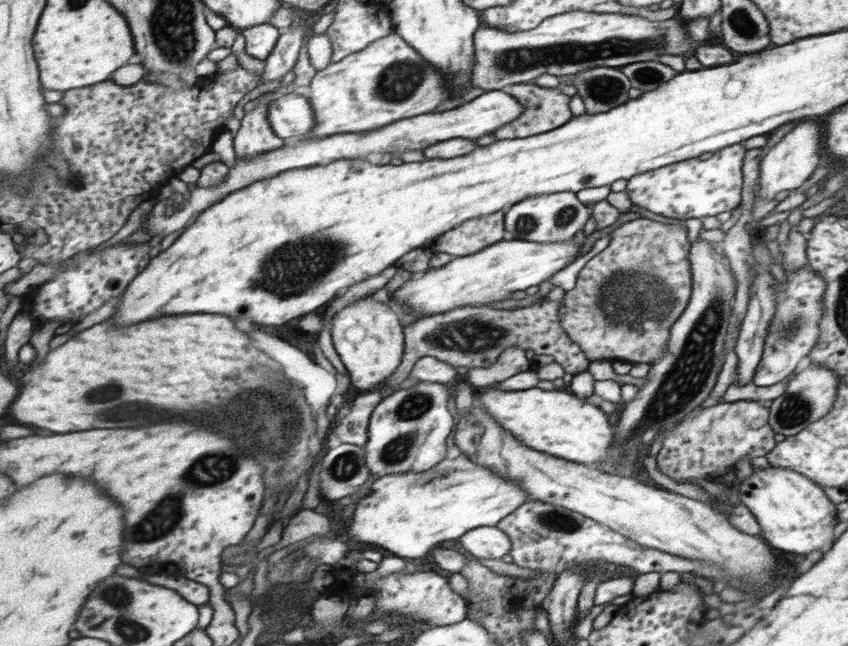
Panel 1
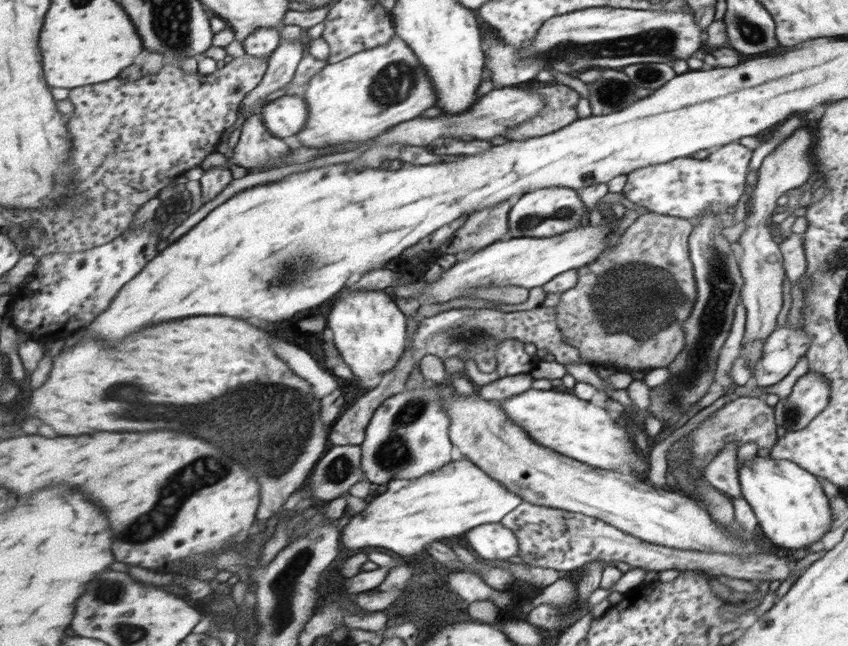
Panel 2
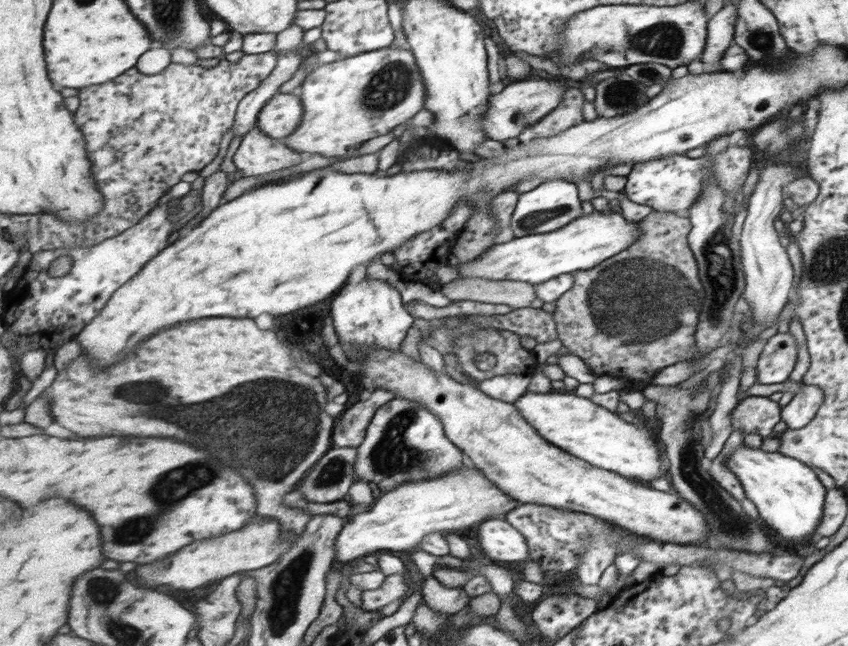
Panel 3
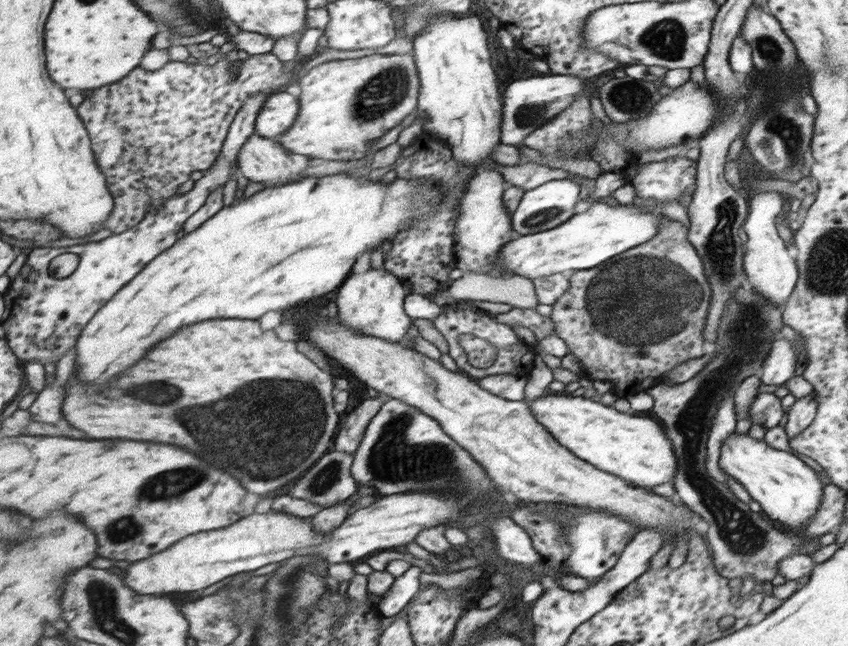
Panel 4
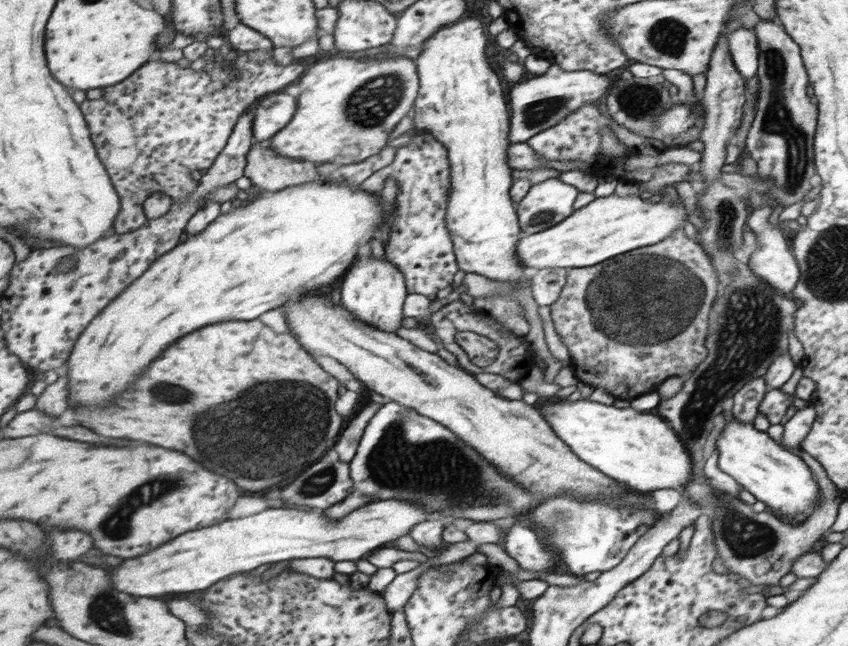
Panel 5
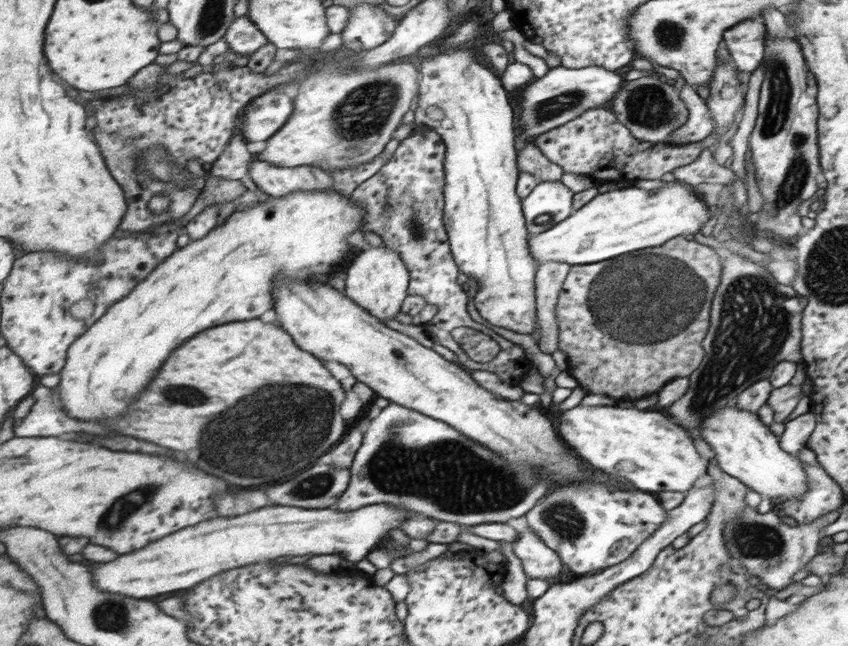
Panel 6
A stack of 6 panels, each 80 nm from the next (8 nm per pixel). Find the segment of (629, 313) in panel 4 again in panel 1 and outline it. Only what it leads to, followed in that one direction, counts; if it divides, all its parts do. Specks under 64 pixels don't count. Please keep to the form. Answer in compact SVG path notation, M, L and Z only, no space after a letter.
M645 217L621 224L610 233L609 242L602 252L582 268L576 287L565 292L561 308L562 327L591 360L654 363L661 355L666 355L671 328L690 300L689 290L692 288L689 286L692 286L693 277L687 252L690 248L685 226L681 224L659 224Z

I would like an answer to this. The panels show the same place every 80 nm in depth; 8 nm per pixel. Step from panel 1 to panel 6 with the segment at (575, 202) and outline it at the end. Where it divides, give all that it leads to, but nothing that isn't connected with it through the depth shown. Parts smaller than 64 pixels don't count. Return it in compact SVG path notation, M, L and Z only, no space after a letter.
M542 181L522 200L530 234L541 234L574 214L573 192L561 181Z

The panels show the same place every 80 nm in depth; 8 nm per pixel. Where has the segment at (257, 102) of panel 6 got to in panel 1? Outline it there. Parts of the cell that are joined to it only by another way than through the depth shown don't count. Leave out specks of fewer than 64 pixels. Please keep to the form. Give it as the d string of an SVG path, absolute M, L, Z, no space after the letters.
M288 93L275 98L269 111L271 126L281 138L305 138L315 128L315 111L309 98Z

